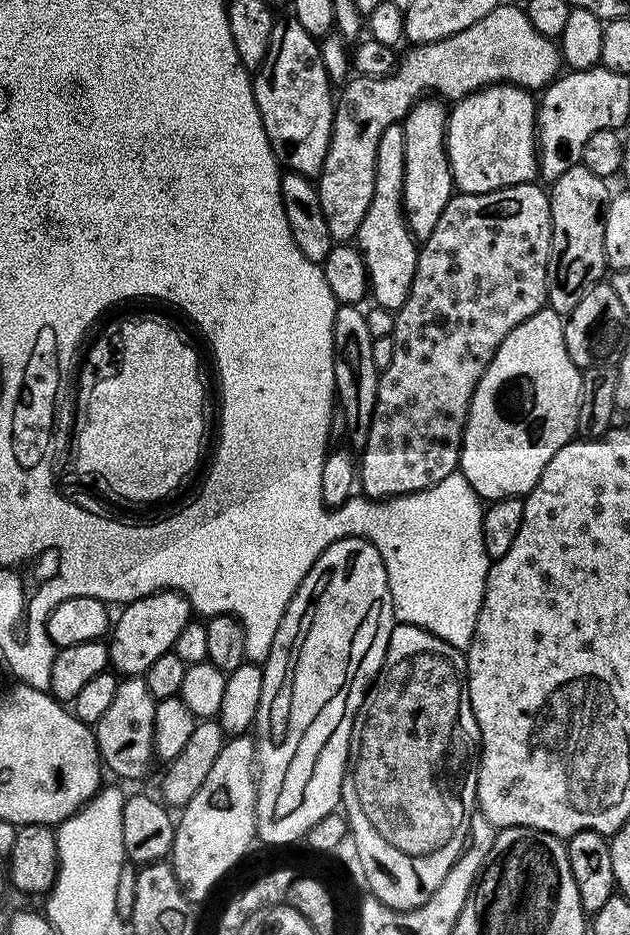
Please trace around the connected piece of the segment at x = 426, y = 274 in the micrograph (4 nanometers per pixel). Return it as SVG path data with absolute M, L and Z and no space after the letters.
M529 182L493 192L453 194L438 226L419 245L410 294L395 313L393 358L380 374L370 438L358 456L358 488L367 499L382 501L424 491L459 469L468 407L486 366L506 334L548 302L552 219L549 193L539 186Z

